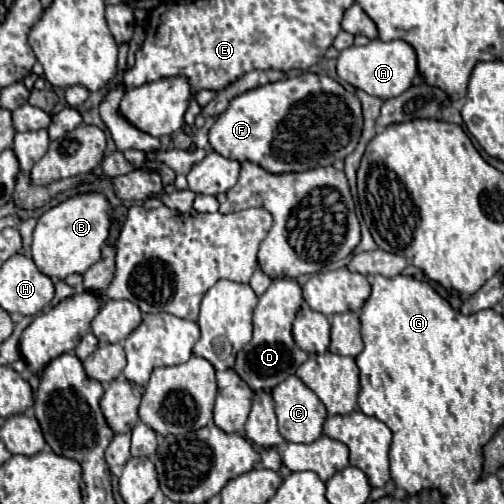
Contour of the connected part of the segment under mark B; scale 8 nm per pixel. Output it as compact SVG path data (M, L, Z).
M82 192L82 194L76 194L76 196L66 198L66 200L60 202L58 206L46 210L46 212L38 218L38 224L36 224L34 234L32 234L32 260L34 260L34 264L36 264L44 274L48 274L50 278L56 276L56 278L64 280L66 276L70 276L70 274L74 274L74 272L84 274L84 272L86 272L94 262L98 262L98 258L102 256L102 244L106 242L108 230L110 230L108 210L110 210L110 202L108 202L106 194L102 194L102 192Z

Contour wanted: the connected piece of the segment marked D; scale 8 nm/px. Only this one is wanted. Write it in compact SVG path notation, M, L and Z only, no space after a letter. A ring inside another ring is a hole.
M278 278L270 284L270 288L260 296L258 306L254 308L254 336L252 340L238 352L234 370L238 376L254 390L272 390L276 384L284 382L288 376L296 374L298 366L306 362L308 354L300 350L292 338L292 322L296 312L300 310L304 298L302 288L292 278Z

